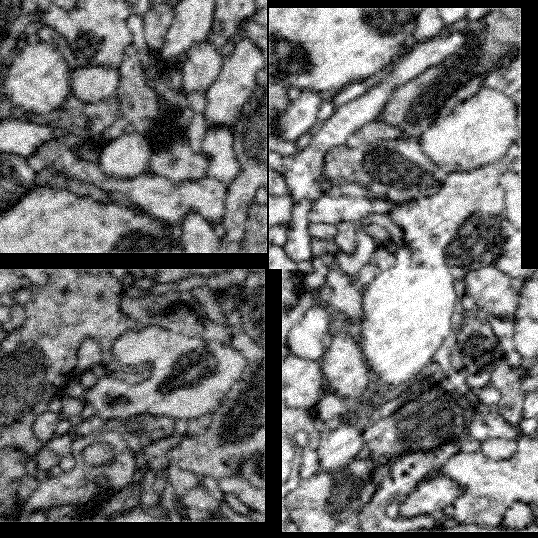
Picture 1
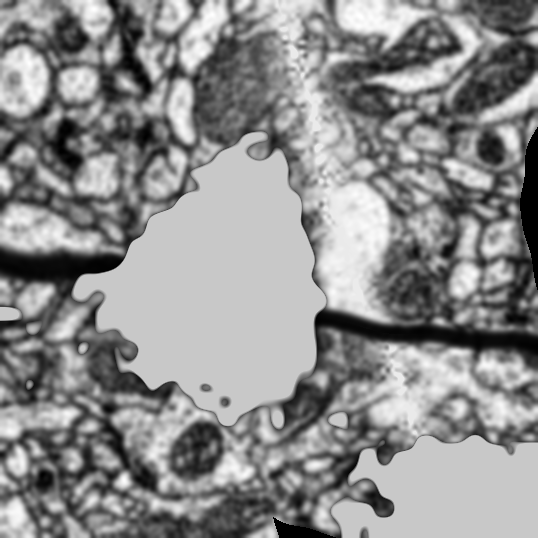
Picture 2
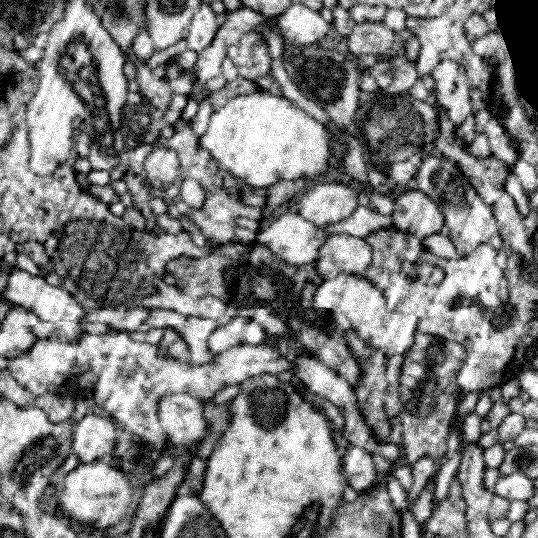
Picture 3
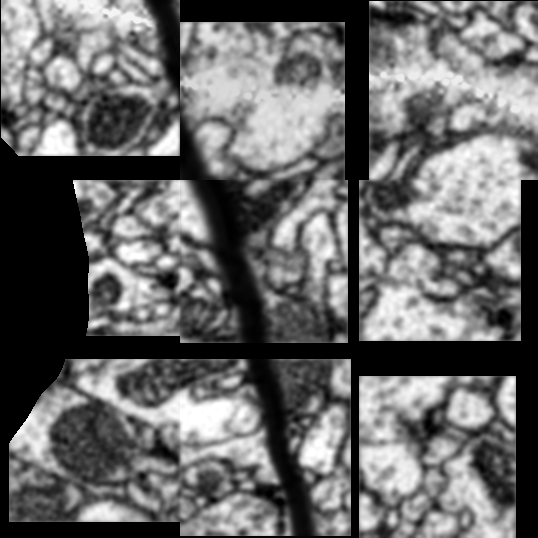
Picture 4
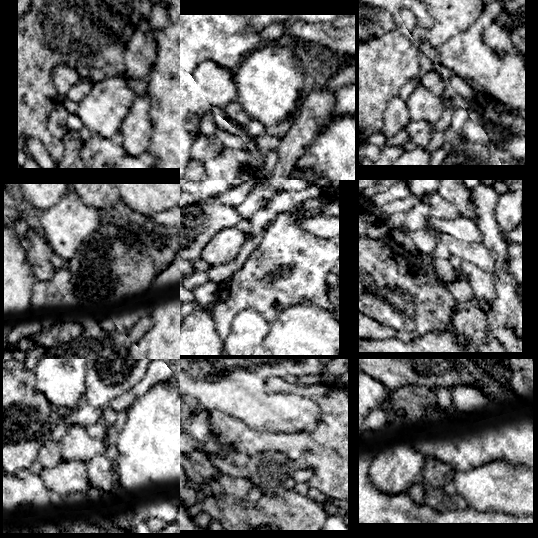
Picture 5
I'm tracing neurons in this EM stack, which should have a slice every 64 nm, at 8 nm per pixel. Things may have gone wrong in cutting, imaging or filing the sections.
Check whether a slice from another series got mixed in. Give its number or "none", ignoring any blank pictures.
none

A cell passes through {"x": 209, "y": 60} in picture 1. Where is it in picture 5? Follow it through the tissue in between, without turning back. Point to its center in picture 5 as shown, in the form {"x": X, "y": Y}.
{"x": 136, "y": 127}

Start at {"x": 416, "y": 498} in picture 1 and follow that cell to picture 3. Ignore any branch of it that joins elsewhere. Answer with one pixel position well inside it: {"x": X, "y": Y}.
{"x": 452, "y": 91}

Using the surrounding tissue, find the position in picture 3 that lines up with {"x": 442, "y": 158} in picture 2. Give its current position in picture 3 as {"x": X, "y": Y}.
{"x": 185, "y": 49}

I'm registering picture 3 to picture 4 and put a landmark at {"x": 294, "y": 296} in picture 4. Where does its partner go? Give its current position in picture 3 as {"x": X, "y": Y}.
{"x": 162, "y": 284}

